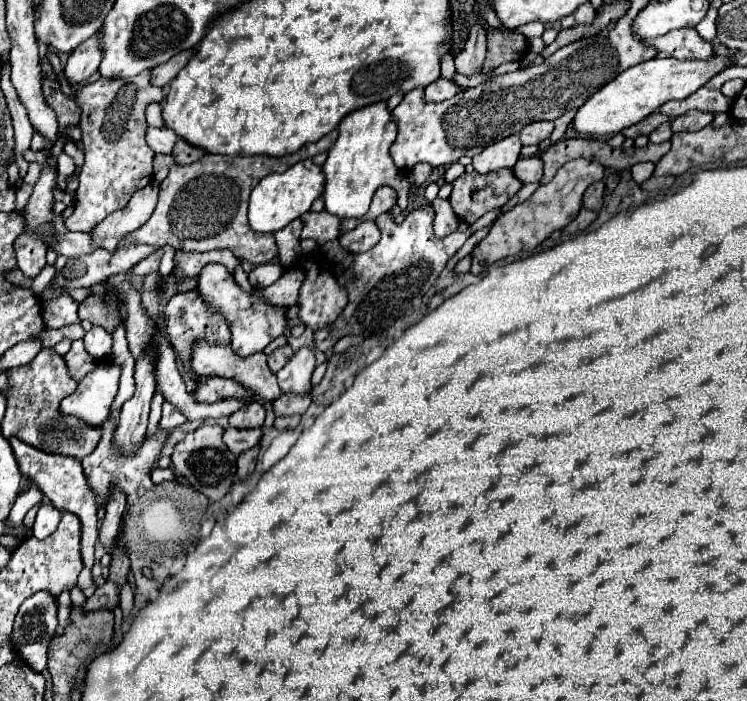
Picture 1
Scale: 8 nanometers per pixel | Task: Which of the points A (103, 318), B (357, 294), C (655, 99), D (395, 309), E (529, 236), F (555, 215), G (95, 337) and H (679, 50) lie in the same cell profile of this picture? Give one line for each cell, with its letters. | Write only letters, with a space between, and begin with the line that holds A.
A
B D
C
E F
G
H

